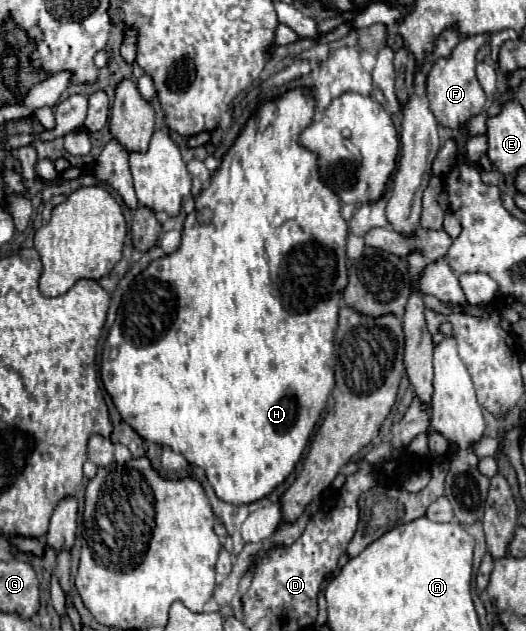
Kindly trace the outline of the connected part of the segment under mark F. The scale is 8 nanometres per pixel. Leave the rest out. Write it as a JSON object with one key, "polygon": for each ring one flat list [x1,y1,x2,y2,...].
{"polygon":[[478,34,478,36,466,36,460,40,460,44,452,50,450,58,438,58,428,74,426,88,428,88,428,100,430,100,430,110,438,124,458,130,460,124,466,124,472,116,480,114,486,106,486,94,482,86,478,84,476,78,476,52,480,50,482,44,490,40,490,34]]}

